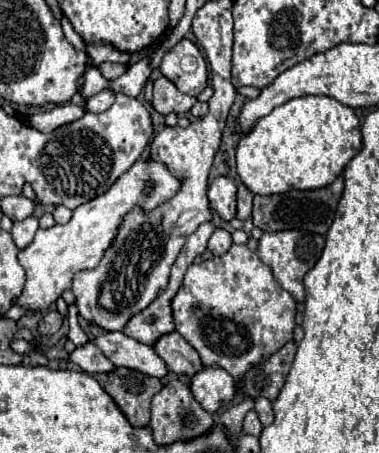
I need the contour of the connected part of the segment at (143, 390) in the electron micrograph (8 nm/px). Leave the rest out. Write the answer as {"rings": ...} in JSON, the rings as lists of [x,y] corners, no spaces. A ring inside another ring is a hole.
{"rings":[[[115,367],[105,383],[105,391],[115,399],[125,417],[135,427],[149,425],[151,399],[157,389],[161,389],[159,379],[125,367]]]}

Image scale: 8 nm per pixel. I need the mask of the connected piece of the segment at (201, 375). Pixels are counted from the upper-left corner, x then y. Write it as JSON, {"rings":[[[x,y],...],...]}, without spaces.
{"rings":[[[203,367],[191,377],[191,393],[197,403],[207,411],[215,413],[235,397],[235,381],[221,367]]]}

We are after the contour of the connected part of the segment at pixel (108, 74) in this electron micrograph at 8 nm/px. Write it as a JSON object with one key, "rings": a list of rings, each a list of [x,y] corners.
{"rings":[[[105,61],[105,63],[101,63],[97,69],[101,71],[101,75],[103,75],[105,79],[113,81],[113,79],[117,79],[119,75],[123,75],[123,73],[127,71],[127,65],[119,65],[119,63],[109,63],[109,61]]]}

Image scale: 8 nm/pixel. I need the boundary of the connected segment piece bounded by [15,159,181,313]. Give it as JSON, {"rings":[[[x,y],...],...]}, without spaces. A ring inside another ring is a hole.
{"rings":[[[139,159],[127,173],[123,173],[107,193],[79,205],[73,211],[73,217],[65,225],[53,225],[49,229],[37,229],[33,241],[19,251],[17,259],[21,267],[25,269],[27,281],[21,291],[21,295],[15,299],[15,305],[27,309],[27,311],[39,311],[45,313],[55,299],[71,287],[71,279],[81,269],[95,269],[105,253],[109,249],[113,237],[117,235],[117,225],[121,223],[121,217],[133,209],[133,205],[141,205],[143,209],[155,209],[165,199],[173,197],[179,189],[179,181],[165,169],[161,163],[149,163],[145,159]],[[145,181],[153,181],[155,187],[151,195],[143,193]]]}

